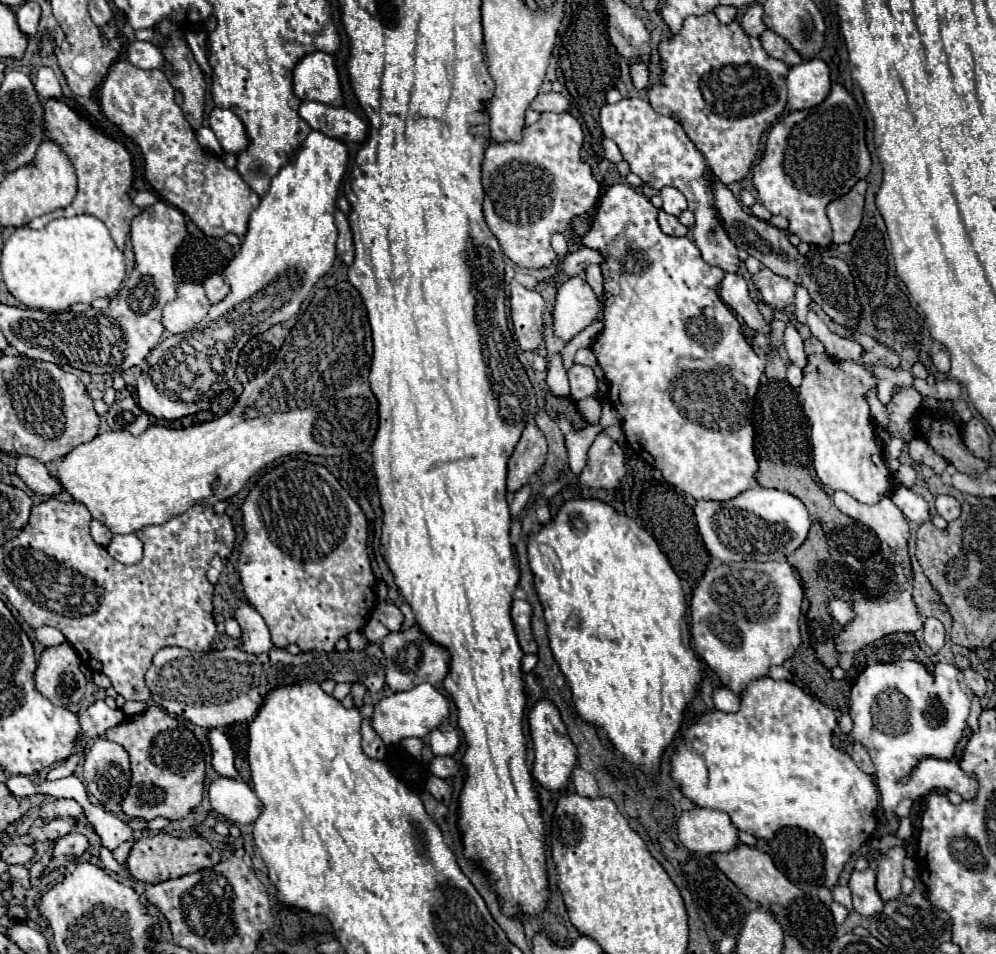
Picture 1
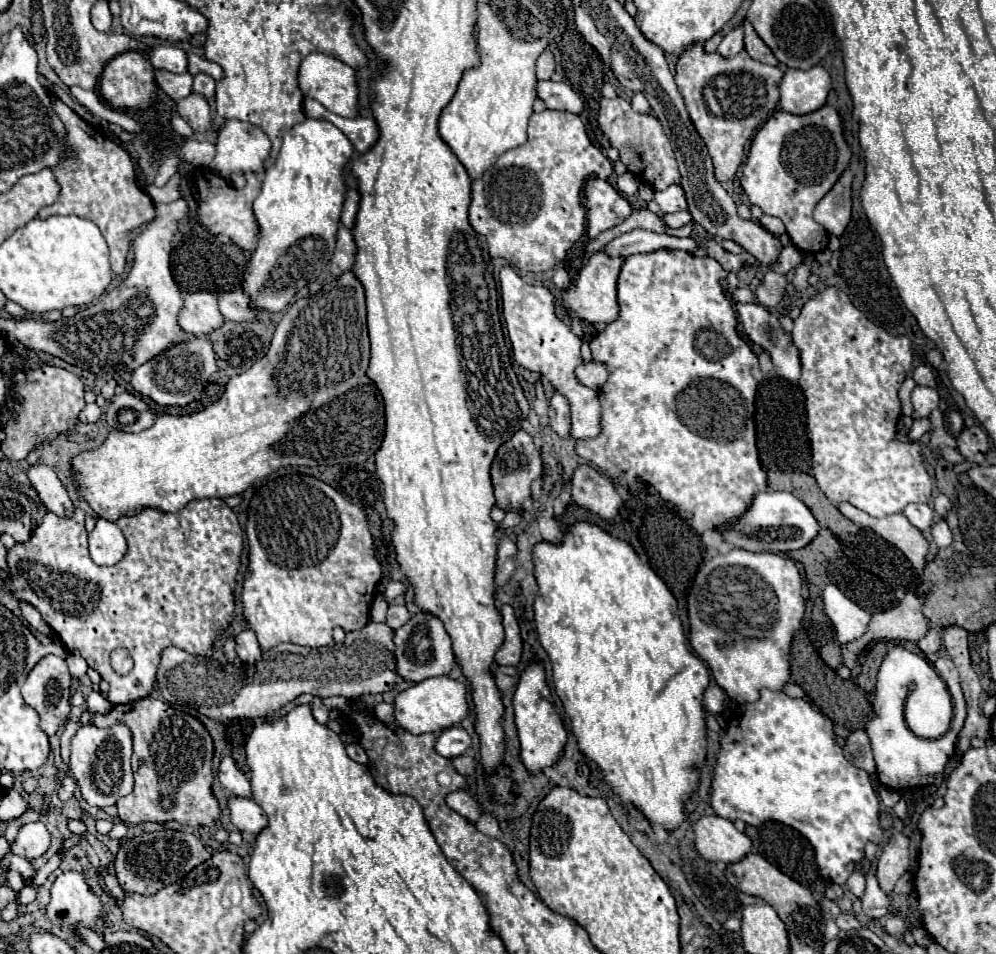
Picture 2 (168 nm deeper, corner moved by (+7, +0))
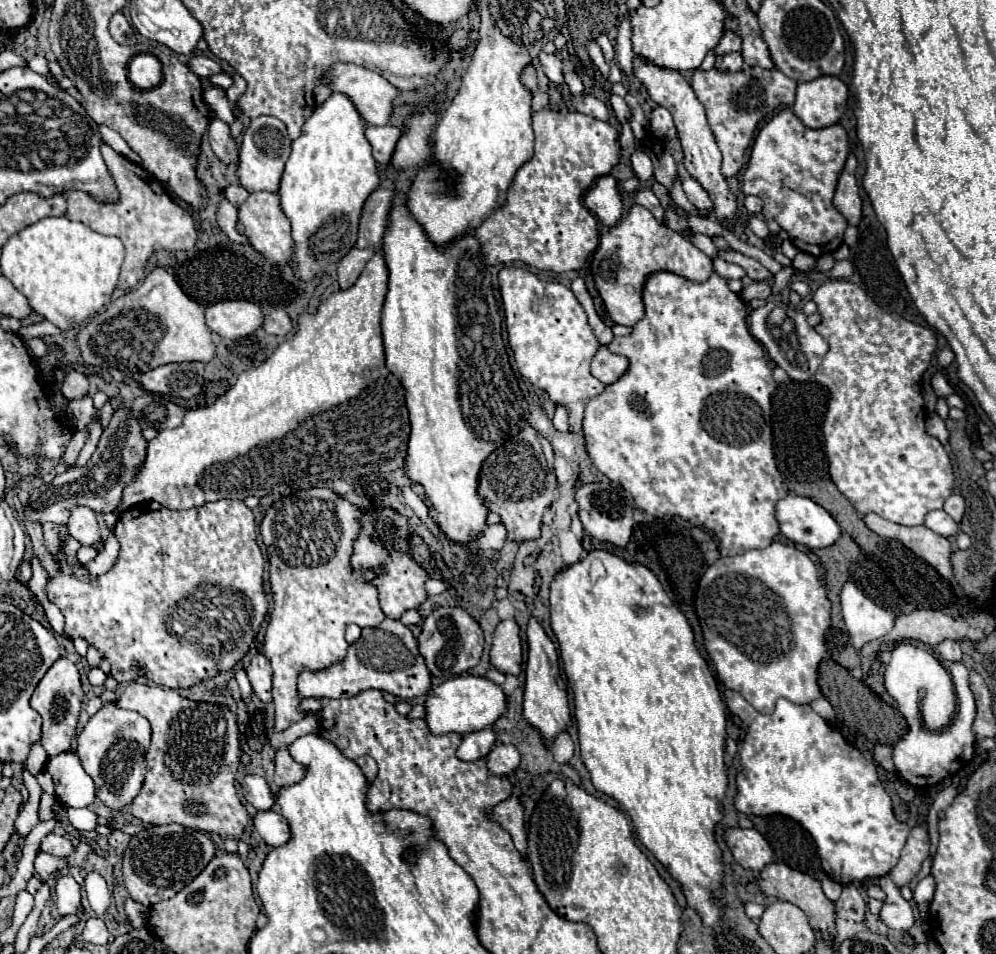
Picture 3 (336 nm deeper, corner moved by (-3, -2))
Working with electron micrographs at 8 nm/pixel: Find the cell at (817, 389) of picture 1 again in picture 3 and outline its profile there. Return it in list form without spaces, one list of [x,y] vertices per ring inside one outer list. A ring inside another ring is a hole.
[[[830,279],[822,283],[812,295],[812,301],[818,305],[822,317],[814,329],[830,345],[814,375],[816,383],[830,393],[822,423],[830,477],[860,515],[876,513],[900,525],[922,525],[928,511],[942,509],[944,501],[952,495],[954,485],[954,471],[948,453],[938,439],[930,437],[924,429],[926,413],[920,381],[936,351],[936,337],[930,329],[880,309],[864,289],[850,281]]]

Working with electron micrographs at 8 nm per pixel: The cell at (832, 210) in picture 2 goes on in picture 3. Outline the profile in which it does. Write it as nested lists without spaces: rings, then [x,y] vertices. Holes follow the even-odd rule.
[[[850,155],[838,179],[838,187],[834,195],[834,207],[848,221],[848,225],[858,225],[862,217],[862,203],[858,197],[858,185],[856,185],[854,171],[856,171],[856,157]]]

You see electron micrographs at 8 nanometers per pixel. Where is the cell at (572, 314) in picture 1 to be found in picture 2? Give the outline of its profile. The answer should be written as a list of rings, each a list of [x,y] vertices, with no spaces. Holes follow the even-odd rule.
[[[604,249],[592,253],[586,265],[578,273],[578,281],[572,283],[572,289],[564,293],[564,303],[568,313],[576,313],[582,321],[588,323],[612,323],[618,317],[618,301],[616,301],[616,281],[618,273],[624,265],[624,257],[610,257]]]

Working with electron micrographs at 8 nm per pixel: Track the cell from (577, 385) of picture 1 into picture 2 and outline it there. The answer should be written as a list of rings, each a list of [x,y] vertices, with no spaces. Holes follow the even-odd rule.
[[[590,361],[590,363],[582,363],[578,369],[576,369],[576,377],[582,385],[590,387],[590,389],[600,389],[604,385],[604,381],[608,379],[608,369],[604,363],[596,363],[596,361]]]

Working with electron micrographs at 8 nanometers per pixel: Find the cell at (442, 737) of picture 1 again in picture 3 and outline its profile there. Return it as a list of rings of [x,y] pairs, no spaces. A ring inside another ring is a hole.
[[[484,727],[480,731],[464,735],[460,747],[456,749],[456,757],[462,761],[484,759],[488,755],[488,751],[492,749],[494,741],[496,741],[496,735],[494,735],[492,727]]]

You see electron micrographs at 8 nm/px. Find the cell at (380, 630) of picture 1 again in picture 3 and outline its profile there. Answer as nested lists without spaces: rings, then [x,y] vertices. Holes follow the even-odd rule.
[[[372,509],[364,511],[366,519],[362,519],[362,535],[358,537],[358,543],[354,543],[354,569],[366,569],[366,567],[378,567],[384,565],[386,573],[374,579],[374,585],[378,585],[380,591],[380,607],[386,617],[400,619],[400,615],[408,609],[416,609],[424,599],[424,581],[428,579],[426,571],[412,559],[408,553],[408,521],[404,515],[392,511],[392,509]]]

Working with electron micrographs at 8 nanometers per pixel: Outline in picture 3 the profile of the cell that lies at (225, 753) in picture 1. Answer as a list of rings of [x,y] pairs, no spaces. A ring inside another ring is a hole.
[[[244,775],[240,781],[242,795],[250,801],[258,811],[268,811],[274,807],[274,795],[270,793],[270,785],[260,775]]]

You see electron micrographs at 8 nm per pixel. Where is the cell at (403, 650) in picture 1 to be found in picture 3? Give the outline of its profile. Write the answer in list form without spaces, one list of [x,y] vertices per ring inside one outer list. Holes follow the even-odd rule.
[[[438,607],[422,623],[418,637],[418,651],[426,661],[430,675],[436,679],[452,679],[456,675],[468,673],[478,665],[484,647],[484,635],[478,623],[460,607]]]

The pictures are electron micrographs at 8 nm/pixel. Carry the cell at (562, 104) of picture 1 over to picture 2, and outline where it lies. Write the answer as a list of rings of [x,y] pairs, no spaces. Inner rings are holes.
[[[538,81],[538,97],[546,101],[548,109],[568,111],[568,113],[582,113],[584,101],[562,81]]]

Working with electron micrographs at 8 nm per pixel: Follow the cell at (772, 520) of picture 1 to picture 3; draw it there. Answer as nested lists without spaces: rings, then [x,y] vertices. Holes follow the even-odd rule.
[[[788,495],[776,505],[776,521],[782,537],[808,549],[830,547],[840,537],[840,527],[832,515],[808,497]]]

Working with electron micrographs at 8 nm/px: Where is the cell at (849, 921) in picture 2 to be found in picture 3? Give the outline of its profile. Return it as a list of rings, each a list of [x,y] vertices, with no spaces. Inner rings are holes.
[[[850,883],[842,887],[842,895],[840,899],[834,903],[836,905],[836,915],[842,919],[852,919],[856,923],[864,921],[864,911],[866,911],[866,903],[860,897],[858,889]]]

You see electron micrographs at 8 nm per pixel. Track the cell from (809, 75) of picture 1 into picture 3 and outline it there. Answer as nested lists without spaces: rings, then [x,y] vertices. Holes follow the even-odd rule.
[[[822,75],[808,83],[798,83],[792,111],[806,127],[820,129],[840,121],[848,99],[848,87],[834,75]]]

